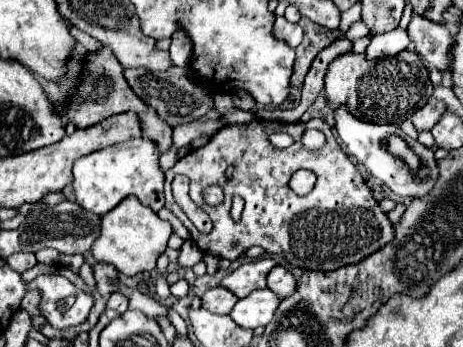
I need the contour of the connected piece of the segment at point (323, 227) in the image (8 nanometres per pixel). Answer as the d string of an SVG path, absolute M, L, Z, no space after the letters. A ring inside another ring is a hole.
M255 118L247 124L223 126L209 138L205 146L189 152L189 156L179 158L177 164L165 172L165 206L187 226L193 242L203 254L207 252L229 260L239 258L251 246L261 246L267 254L279 254L293 266L335 270L343 264L363 260L369 256L369 252L377 252L377 248L393 240L393 224L371 196L371 190L361 178L359 170L333 138L331 126L327 126L321 118L297 124L267 122ZM307 128L317 128L325 134L327 144L321 150L311 152L303 148L301 134ZM275 130L293 136L293 144L283 150L275 148L269 142L269 134ZM227 168L231 168L231 178L227 178ZM299 168L317 172L315 188L307 196L297 196L289 188L291 176ZM175 174L187 174L191 180L191 200L213 220L213 230L209 234L199 232L173 200L171 182ZM209 184L221 184L225 190L225 200L219 206L207 206L201 196L203 188ZM235 194L245 200L239 222L235 222L229 214Z

